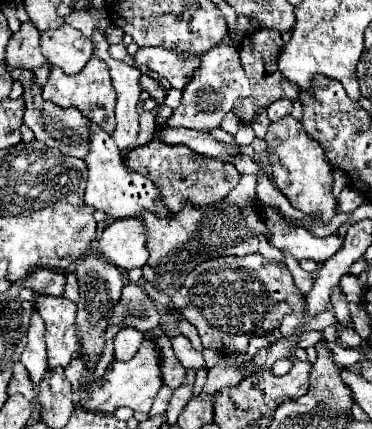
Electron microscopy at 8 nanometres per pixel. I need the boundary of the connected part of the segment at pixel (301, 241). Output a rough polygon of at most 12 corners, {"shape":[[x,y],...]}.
{"shape":[[266,206],[262,220],[272,230],[270,244],[296,260],[326,262],[344,244],[342,236],[316,238],[292,228]]}

